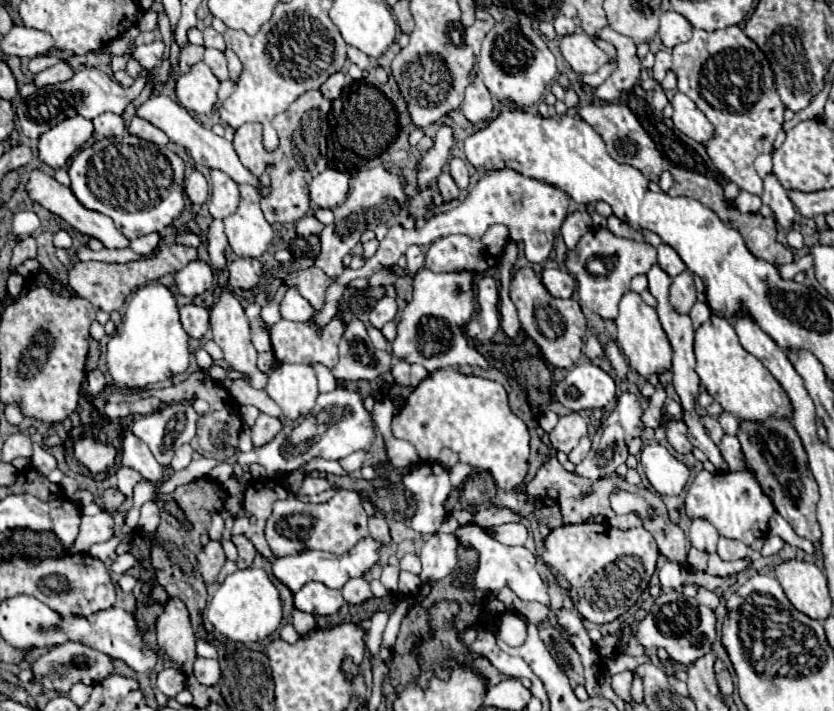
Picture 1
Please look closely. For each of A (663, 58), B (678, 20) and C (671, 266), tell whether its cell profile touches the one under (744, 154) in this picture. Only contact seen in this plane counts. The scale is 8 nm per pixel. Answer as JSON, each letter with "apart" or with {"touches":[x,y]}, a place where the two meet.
{"A":{"touches":[671,60]},"B":{"touches":[684,41]},"C":"apart"}

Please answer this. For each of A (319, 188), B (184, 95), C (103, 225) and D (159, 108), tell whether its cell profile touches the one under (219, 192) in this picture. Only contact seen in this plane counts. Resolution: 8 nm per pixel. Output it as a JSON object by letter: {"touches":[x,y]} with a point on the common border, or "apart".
{"A":"apart","B":"apart","C":"apart","D":{"touches":[226,174]}}

